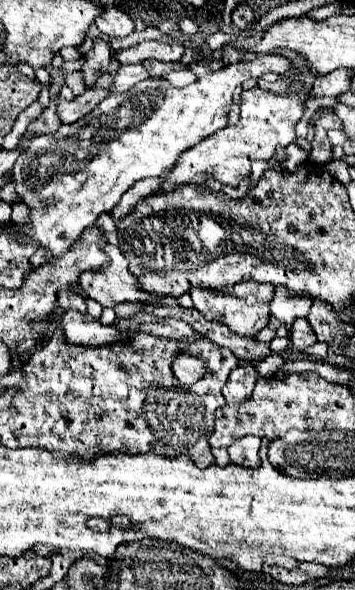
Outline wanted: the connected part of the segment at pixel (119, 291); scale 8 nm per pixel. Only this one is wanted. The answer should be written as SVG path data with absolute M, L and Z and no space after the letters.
M105 242L105 252L109 256L109 264L97 272L83 272L79 286L83 292L99 302L101 306L115 306L119 302L155 302L157 296L143 292L137 286L137 278L129 272L127 260L121 256L117 246Z

